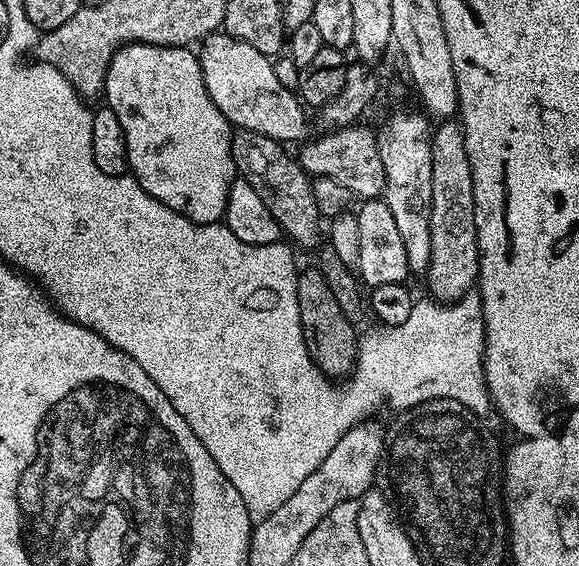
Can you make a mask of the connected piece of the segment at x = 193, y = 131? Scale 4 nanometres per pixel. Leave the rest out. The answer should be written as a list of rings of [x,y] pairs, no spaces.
[[[131,43],[121,47],[109,62],[103,99],[119,117],[127,141],[129,171],[167,209],[175,209],[192,223],[220,223],[227,209],[228,193],[235,178],[231,153],[231,125],[211,101],[203,81],[201,60],[189,47],[160,47]]]

